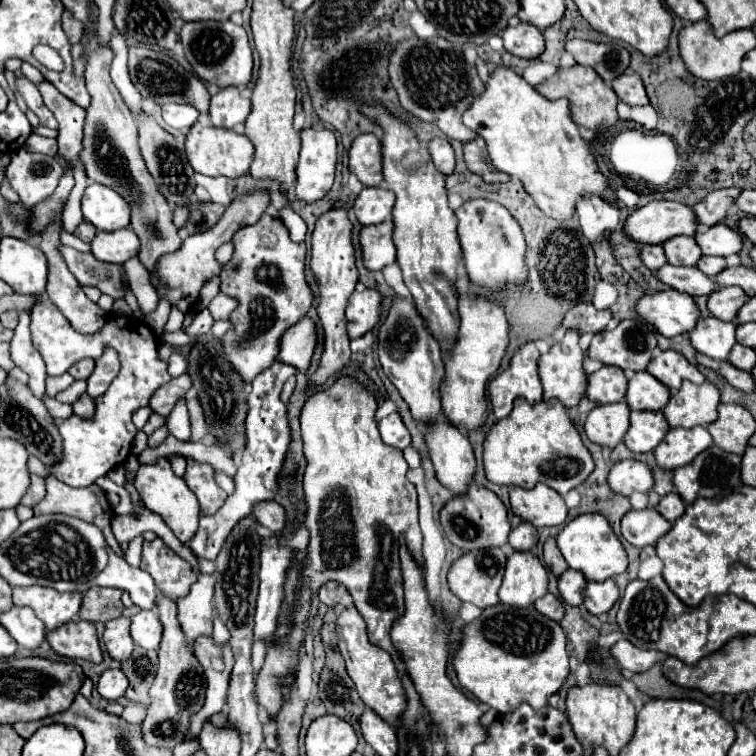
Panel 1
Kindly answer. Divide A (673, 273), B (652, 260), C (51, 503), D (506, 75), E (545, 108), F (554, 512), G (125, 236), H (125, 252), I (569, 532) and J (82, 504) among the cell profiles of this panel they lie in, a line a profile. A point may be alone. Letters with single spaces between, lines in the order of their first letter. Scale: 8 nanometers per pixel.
A
B
C J
D E
F
G H
I

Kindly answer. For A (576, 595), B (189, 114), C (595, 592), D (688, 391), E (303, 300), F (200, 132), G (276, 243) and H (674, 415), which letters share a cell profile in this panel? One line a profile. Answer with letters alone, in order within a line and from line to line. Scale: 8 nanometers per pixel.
A
B
C
D H
E G
F

